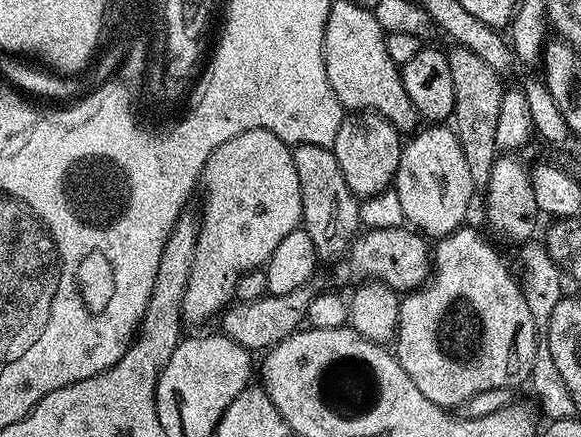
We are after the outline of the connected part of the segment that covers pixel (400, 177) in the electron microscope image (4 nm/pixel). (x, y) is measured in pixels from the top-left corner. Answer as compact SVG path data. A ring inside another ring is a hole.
M429 124L418 129L413 138L401 147L401 159L395 179L395 191L402 204L405 222L412 229L428 236L433 240L445 238L451 232L466 225L469 214L469 205L473 202L475 191L473 188L470 169L464 156L463 148L457 136L457 131L449 124Z

